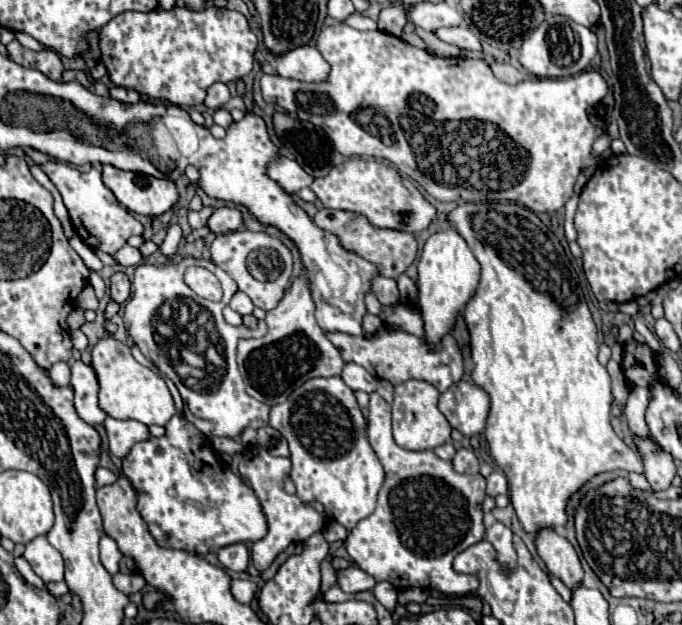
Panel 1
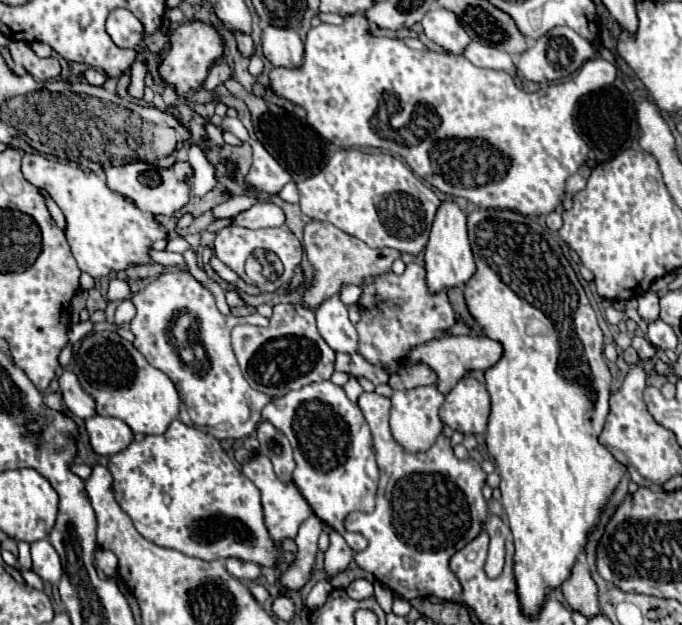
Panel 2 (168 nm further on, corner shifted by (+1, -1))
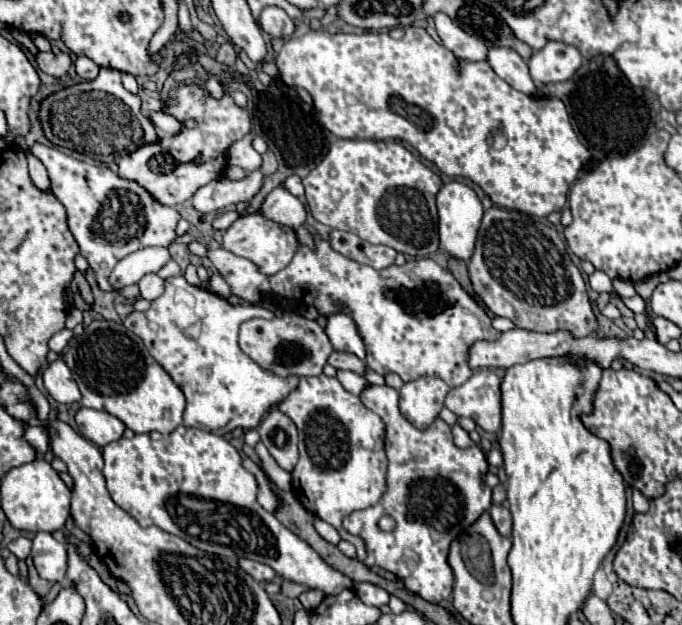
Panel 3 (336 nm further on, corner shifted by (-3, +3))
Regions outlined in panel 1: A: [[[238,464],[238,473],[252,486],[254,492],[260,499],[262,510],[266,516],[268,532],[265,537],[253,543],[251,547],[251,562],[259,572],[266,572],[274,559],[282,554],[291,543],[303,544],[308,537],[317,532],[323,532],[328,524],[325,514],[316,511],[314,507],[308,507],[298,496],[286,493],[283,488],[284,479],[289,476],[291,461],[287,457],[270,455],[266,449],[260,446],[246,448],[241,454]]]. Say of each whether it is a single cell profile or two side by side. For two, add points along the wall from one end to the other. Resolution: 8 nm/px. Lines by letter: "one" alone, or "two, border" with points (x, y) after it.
A: one

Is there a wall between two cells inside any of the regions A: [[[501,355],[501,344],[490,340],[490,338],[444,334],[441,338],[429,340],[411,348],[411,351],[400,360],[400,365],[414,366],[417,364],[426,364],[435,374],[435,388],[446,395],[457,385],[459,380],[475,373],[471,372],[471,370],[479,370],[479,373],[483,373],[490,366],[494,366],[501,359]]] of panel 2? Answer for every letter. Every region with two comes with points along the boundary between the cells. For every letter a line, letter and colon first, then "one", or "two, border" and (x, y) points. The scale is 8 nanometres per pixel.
A: one

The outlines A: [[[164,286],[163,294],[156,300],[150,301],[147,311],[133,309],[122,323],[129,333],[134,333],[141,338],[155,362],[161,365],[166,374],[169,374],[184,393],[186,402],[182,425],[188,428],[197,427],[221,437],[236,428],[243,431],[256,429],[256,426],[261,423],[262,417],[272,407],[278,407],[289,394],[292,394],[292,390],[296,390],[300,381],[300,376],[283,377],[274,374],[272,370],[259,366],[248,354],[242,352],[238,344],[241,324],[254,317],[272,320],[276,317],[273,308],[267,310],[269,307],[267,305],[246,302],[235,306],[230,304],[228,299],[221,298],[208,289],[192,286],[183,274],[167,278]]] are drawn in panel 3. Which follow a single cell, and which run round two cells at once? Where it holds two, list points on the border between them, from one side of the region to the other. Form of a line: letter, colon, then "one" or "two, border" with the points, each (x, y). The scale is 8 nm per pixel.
A: one

